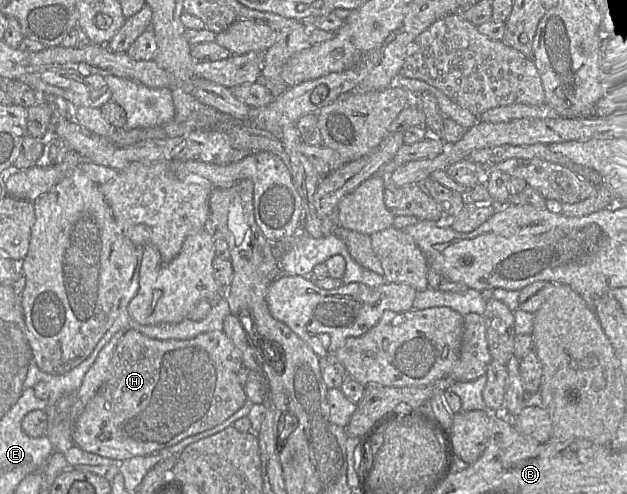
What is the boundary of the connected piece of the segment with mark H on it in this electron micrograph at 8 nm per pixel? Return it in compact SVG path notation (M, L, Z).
M128 329L113 353L110 379L74 423L74 444L86 452L123 461L154 454L211 429L247 400L238 379L242 366L240 350L223 330L187 340L159 340Z

